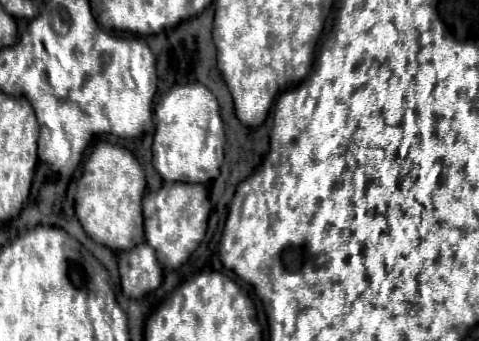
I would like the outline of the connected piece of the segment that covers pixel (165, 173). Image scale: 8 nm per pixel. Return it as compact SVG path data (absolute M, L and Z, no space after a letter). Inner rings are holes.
M202 83L174 85L156 105L156 133L152 153L153 165L164 181L212 183L224 161L224 127L216 97Z

